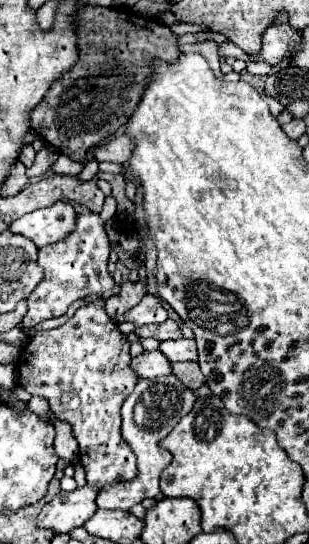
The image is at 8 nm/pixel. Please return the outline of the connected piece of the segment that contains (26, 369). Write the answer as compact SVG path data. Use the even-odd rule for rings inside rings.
M99 299L87 306L80 307L76 314L66 324L54 330L42 330L28 338L28 344L20 352L20 372L18 372L18 386L22 386L32 396L46 398L50 410L58 420L64 420L72 426L74 438L78 440L80 462L86 470L86 482L94 488L102 490L110 484L120 484L136 478L136 456L120 436L120 408L128 394L134 390L138 382L136 372L130 368L130 342L118 330L116 322L111 320L104 303Z

